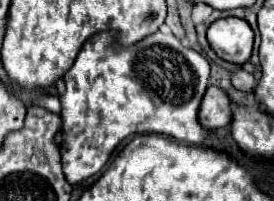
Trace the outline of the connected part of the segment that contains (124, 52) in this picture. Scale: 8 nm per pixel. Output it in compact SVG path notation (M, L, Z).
M100 32L92 36L80 50L74 66L66 72L66 92L60 96L62 100L62 166L66 180L70 184L78 184L96 172L102 170L102 166L108 162L114 148L134 134L164 134L194 146L202 146L210 132L200 126L198 122L198 108L202 102L202 96L208 88L210 78L210 64L208 60L194 52L192 48L182 46L182 42L176 36L166 36L162 32L156 32L132 48L114 48L112 44L114 32Z

